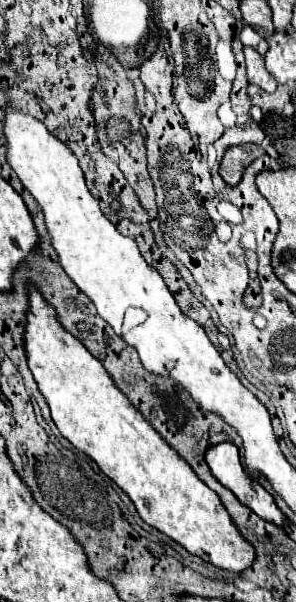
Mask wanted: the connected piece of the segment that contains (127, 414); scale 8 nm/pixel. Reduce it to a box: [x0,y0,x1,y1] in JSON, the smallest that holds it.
[22,286,254,572]

